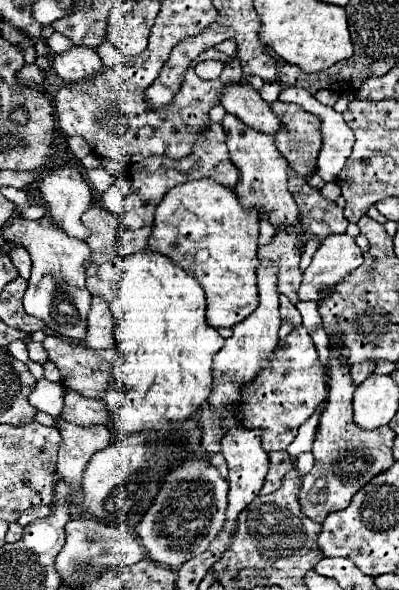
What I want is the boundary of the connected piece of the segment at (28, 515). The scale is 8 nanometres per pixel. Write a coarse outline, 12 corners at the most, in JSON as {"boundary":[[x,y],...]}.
{"boundary":[[33,506],[17,522],[27,526],[37,518],[49,516],[51,506]]}

